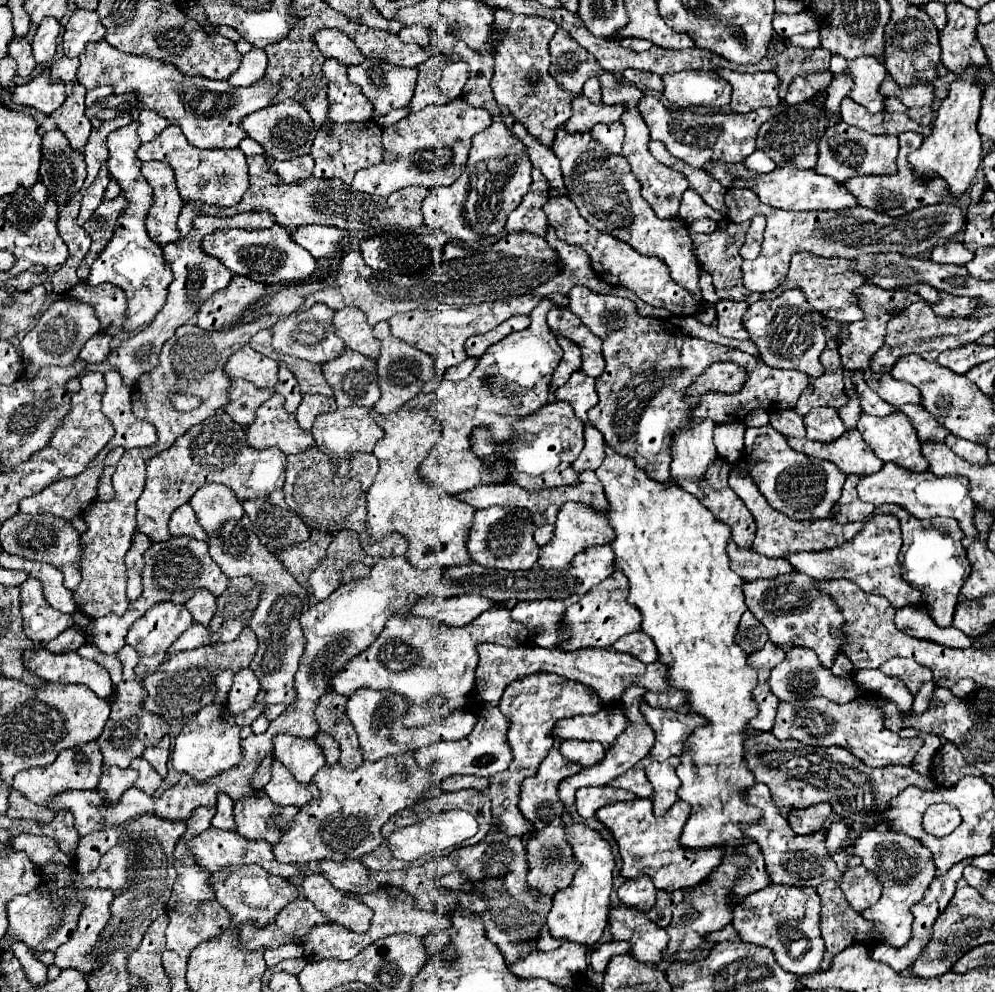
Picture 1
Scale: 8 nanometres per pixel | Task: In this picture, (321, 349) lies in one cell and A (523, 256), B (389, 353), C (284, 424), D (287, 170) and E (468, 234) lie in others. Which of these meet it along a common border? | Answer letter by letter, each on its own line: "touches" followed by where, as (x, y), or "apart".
A: touches (319, 302)
B: apart
C: apart
D: apart
E: apart

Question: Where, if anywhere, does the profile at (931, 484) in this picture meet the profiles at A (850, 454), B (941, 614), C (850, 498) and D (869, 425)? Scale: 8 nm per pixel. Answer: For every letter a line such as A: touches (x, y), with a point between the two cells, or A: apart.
A: touches (874, 472)
B: touches (908, 512)
C: touches (861, 499)
D: touches (906, 469)

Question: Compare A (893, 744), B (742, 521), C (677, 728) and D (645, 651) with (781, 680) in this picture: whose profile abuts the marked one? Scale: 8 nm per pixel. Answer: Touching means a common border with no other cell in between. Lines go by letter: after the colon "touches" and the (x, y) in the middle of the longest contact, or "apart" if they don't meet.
A: touches (817, 697)
B: apart
C: apart
D: apart

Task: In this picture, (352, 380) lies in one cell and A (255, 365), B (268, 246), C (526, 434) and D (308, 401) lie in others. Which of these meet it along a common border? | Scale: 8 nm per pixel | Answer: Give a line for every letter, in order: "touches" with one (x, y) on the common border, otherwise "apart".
A: apart
B: apart
C: apart
D: touches (335, 402)

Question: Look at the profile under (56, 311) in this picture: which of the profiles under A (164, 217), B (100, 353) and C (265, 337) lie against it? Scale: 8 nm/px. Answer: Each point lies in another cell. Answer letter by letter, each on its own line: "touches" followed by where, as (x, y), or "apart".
A: apart
B: touches (86, 342)
C: apart

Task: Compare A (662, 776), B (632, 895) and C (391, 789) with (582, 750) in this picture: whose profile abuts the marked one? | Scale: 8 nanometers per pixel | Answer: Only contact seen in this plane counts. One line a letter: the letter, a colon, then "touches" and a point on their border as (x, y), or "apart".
A: apart
B: apart
C: apart

